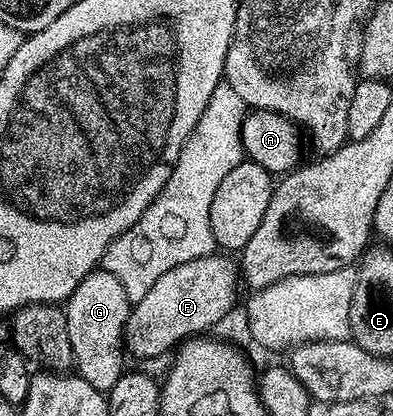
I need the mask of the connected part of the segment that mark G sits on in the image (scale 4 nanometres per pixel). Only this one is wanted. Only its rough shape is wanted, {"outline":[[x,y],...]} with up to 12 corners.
{"outline":[[89,273],[64,304],[75,371],[105,394],[125,369],[131,305]]}

